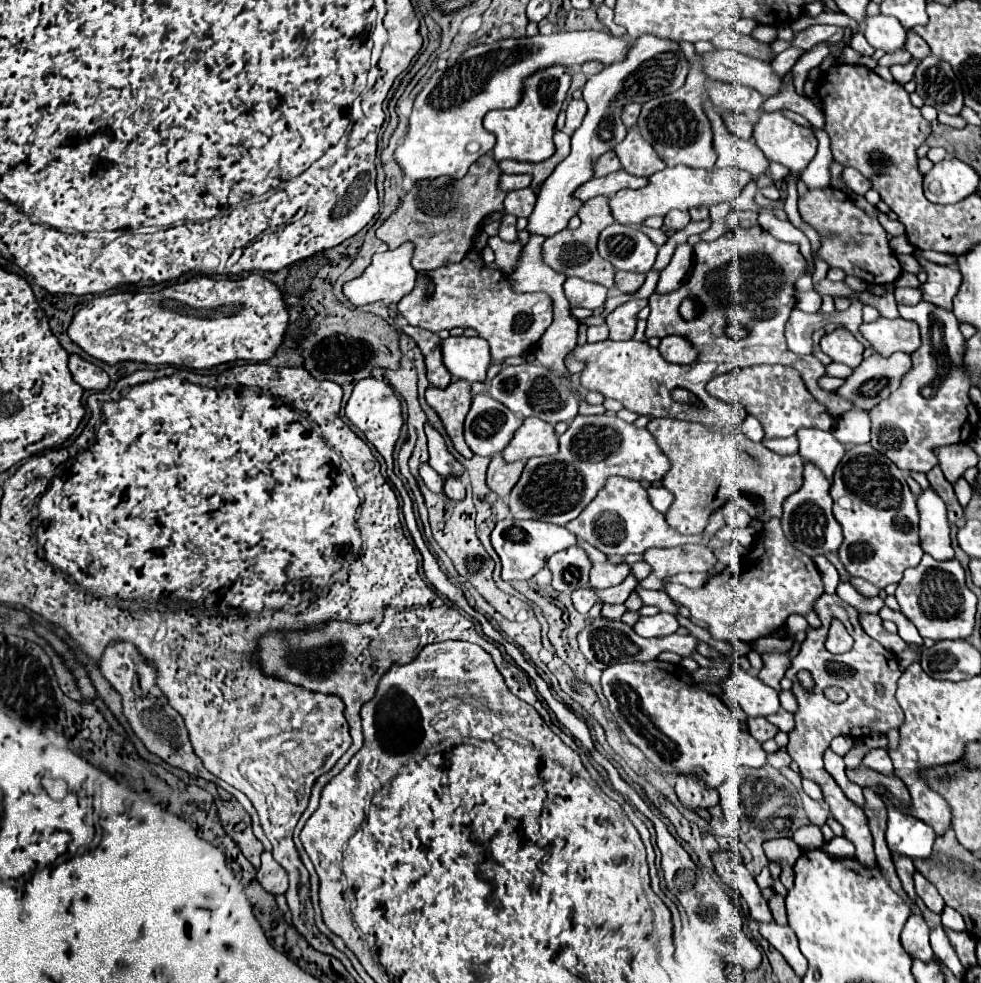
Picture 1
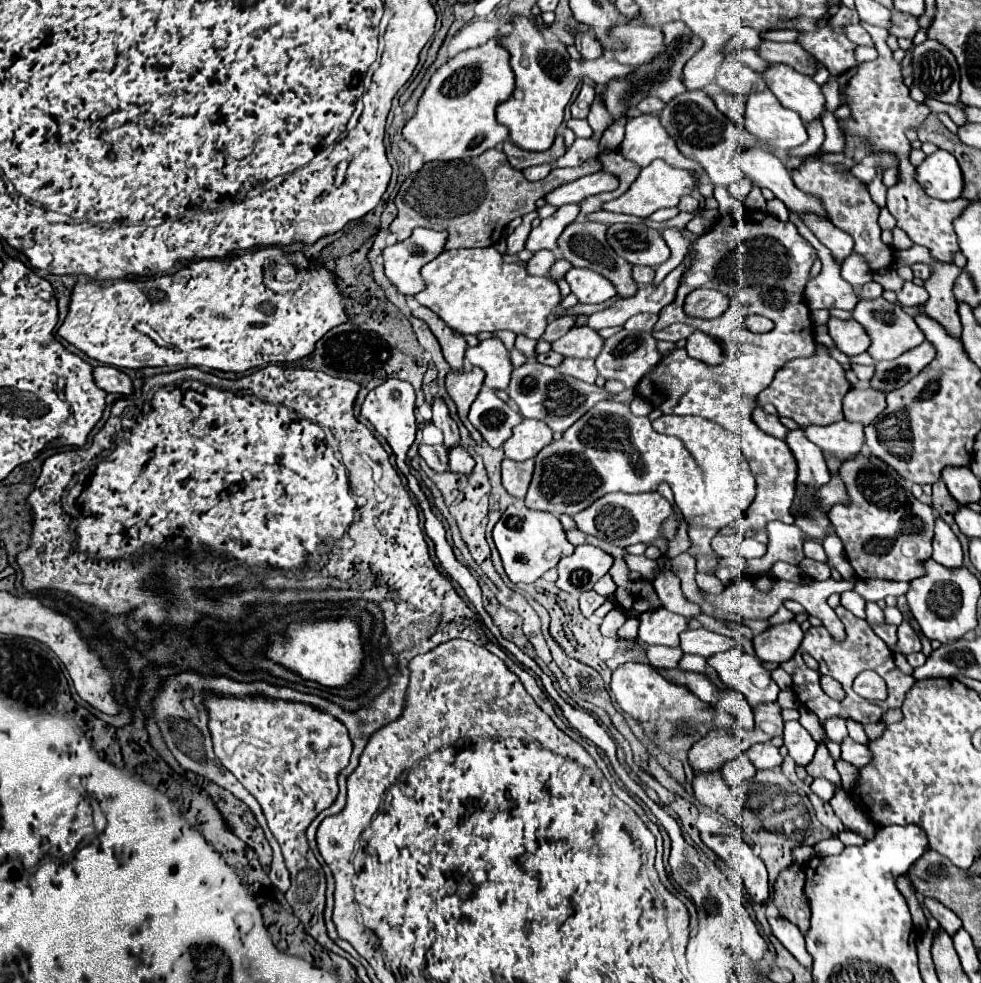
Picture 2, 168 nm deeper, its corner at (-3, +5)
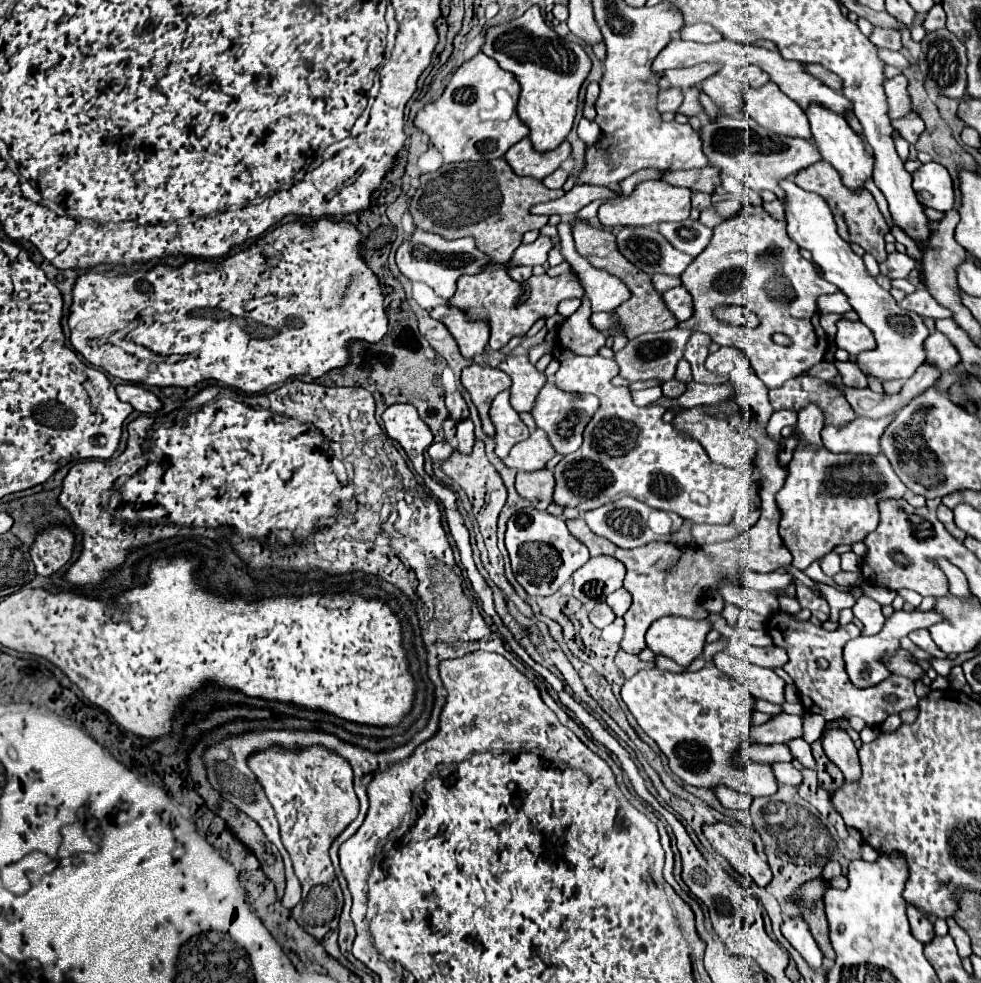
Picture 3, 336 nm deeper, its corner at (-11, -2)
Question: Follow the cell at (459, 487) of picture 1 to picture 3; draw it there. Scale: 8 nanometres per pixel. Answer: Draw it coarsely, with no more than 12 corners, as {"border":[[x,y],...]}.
{"border":[[470,417],[456,423],[458,447],[470,453],[474,423]]}

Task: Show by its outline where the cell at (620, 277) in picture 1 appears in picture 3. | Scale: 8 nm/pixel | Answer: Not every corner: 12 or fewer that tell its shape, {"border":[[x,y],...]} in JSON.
{"border":[[654,275],[660,293],[682,285],[680,277]]}

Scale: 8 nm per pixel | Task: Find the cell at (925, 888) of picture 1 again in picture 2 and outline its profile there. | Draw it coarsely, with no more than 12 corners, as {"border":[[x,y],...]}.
{"border":[[924,898],[924,906],[952,936],[960,918],[934,898]]}

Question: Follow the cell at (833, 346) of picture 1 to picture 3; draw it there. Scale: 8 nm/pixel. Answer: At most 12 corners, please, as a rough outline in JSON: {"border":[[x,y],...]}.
{"border":[[862,321],[836,323],[836,345],[850,355],[874,349]]}

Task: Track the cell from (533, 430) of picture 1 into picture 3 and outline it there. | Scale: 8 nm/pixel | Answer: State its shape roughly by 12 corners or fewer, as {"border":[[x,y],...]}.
{"border":[[536,429],[504,465],[538,471],[554,455],[548,435]]}

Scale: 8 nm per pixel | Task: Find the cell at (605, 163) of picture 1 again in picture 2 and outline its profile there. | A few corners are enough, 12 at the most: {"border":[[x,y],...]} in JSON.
{"border":[[496,148],[428,162],[404,180],[390,224],[448,230],[446,250],[486,248],[598,156],[528,182]]}

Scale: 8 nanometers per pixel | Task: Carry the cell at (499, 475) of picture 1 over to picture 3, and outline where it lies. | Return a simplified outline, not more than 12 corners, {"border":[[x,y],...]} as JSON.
{"border":[[518,473],[516,491],[538,511],[552,503],[554,473]]}

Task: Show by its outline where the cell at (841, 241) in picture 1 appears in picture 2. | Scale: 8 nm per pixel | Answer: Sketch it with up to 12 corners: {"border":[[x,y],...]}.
{"border":[[820,160],[792,172],[826,216],[854,238],[872,272],[890,268],[866,184]]}

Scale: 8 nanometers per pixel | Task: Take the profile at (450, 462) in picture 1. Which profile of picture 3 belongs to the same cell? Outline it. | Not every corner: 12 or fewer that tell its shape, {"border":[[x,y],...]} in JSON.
{"border":[[458,389],[446,393],[450,419],[468,417],[468,405]]}

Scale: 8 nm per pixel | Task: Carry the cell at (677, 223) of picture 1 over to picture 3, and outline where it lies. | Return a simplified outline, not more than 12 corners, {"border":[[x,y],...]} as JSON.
{"border":[[702,191],[692,193],[692,207],[706,209],[712,205],[712,195]]}

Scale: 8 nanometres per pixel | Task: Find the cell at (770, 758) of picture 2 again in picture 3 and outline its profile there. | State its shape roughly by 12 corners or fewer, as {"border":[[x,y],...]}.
{"border":[[774,763],[778,783],[798,787],[802,773],[792,763]]}

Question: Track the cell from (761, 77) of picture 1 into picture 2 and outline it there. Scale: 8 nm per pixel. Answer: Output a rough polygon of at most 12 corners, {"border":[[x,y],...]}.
{"border":[[768,64],[768,90],[800,114],[822,116],[820,86],[790,66]]}

